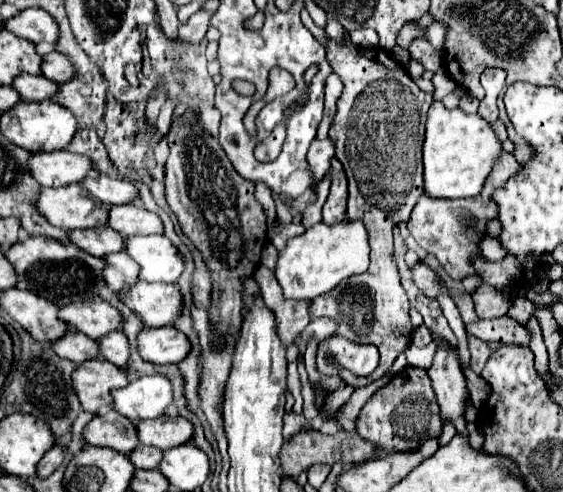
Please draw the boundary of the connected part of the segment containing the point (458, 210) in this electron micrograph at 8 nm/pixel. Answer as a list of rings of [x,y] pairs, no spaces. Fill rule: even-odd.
[[[502,151],[502,155],[494,161],[490,179],[484,183],[482,193],[478,193],[476,197],[466,197],[466,199],[430,199],[428,195],[422,195],[418,199],[418,203],[412,209],[412,215],[408,219],[408,229],[412,233],[412,237],[416,239],[416,243],[426,249],[428,253],[436,255],[440,265],[446,269],[446,273],[456,279],[462,281],[462,277],[466,275],[474,275],[474,267],[470,263],[472,253],[478,253],[476,243],[480,241],[480,237],[484,237],[484,225],[488,219],[496,219],[498,217],[498,207],[494,207],[494,203],[490,203],[490,195],[494,191],[494,187],[502,187],[502,183],[506,183],[506,179],[510,175],[514,175],[514,171],[518,171],[520,163],[514,159],[512,153]]]

